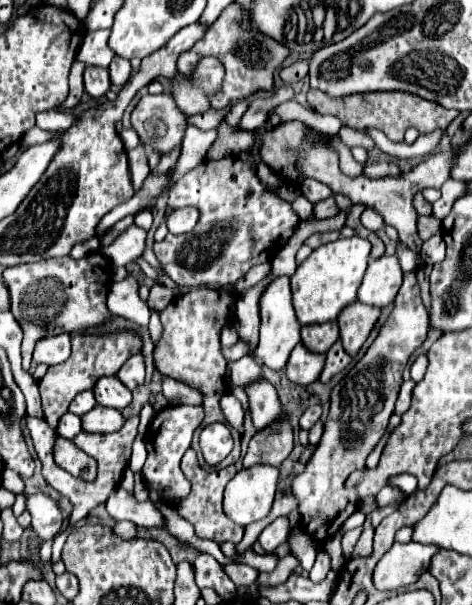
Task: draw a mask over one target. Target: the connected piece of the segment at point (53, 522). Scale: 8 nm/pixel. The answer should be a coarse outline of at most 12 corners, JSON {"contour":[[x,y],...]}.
{"contour":[[44,493],[28,497],[32,529],[42,537],[38,563],[50,563],[52,537],[62,529],[58,501]]}

